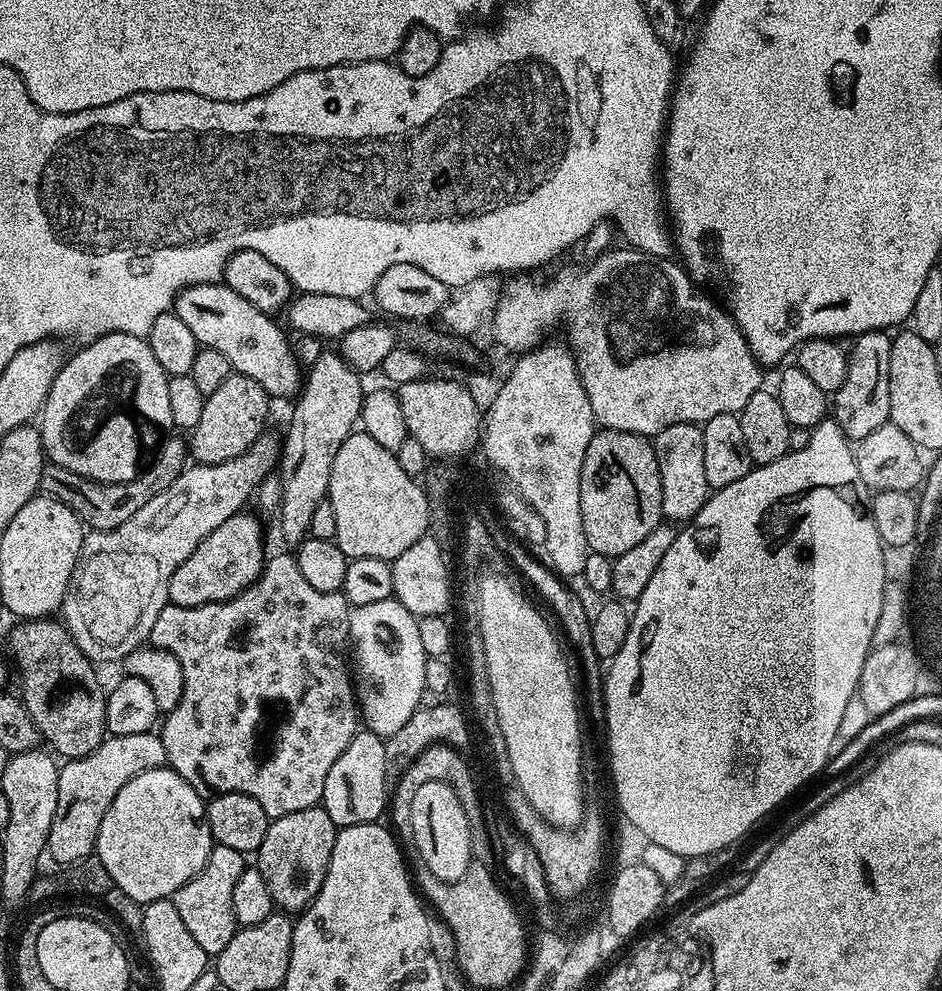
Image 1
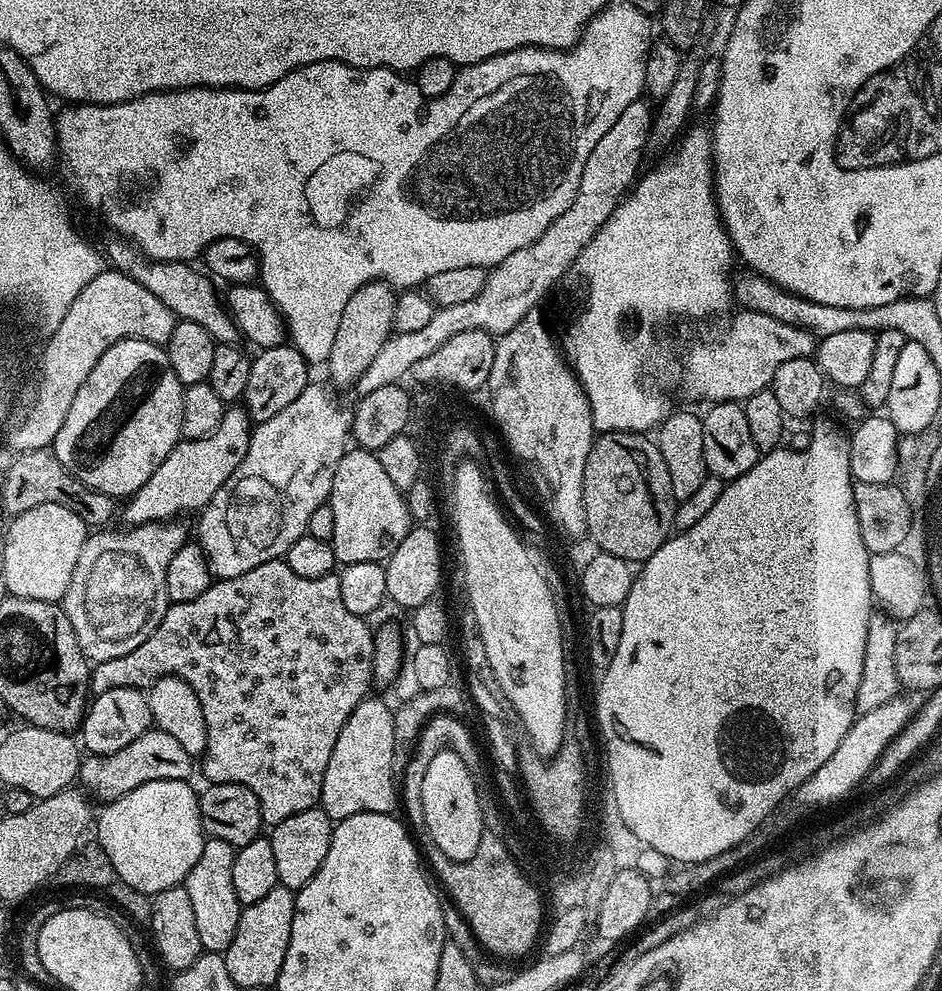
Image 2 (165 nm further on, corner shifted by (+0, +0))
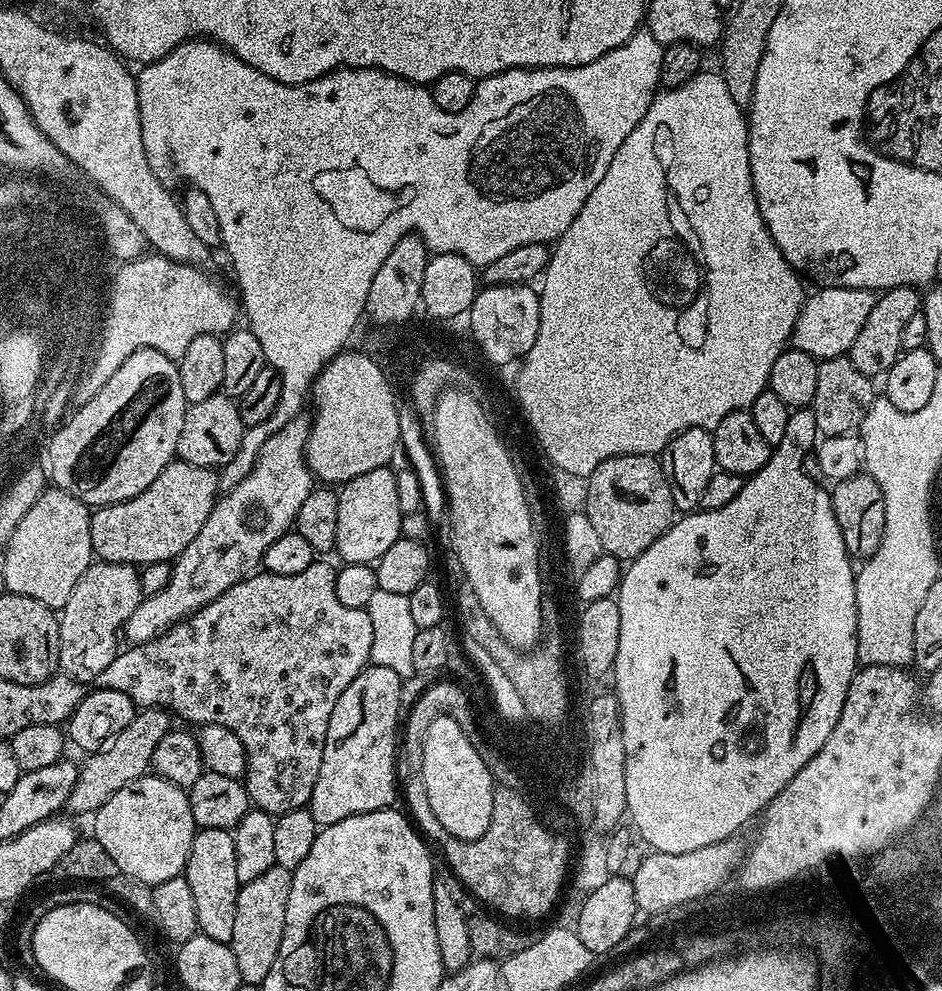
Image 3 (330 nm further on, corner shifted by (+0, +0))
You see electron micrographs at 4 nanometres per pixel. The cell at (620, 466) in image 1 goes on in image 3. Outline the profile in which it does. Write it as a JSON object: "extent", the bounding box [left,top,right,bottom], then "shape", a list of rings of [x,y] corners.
{"extent":[583,454,678,562],"shape":[[[626,454],[606,458],[587,477],[587,482],[583,512],[599,535],[603,551],[621,562],[641,556],[677,519],[678,510],[674,498],[670,498],[670,482],[656,456]]]}

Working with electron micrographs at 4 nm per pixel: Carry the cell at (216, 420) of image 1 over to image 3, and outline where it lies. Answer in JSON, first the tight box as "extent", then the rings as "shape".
{"extent":[90,458,221,566],"shape":[[[179,458],[173,459],[167,464],[142,490],[142,494],[134,494],[134,498],[126,498],[117,504],[101,504],[91,513],[90,542],[92,543],[92,555],[97,561],[106,564],[130,564],[143,566],[154,562],[172,562],[176,557],[194,542],[198,530],[206,526],[206,518],[210,518],[210,510],[216,505],[221,495],[220,477],[217,469],[206,466],[194,466],[190,462]]]}

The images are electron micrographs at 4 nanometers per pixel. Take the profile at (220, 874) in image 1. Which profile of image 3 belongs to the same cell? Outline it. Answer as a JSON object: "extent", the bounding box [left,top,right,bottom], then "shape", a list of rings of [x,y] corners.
{"extent":[183,828,240,944],"shape":[[[226,828],[199,829],[190,846],[183,873],[194,894],[194,911],[198,913],[198,932],[214,942],[231,944],[234,938],[234,906],[238,906],[240,883],[234,862],[234,838]]]}

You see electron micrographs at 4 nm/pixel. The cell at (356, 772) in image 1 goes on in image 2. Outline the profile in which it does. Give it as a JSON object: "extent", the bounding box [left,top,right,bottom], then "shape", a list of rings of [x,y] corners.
{"extent":[319,698,398,822],"shape":[[[366,698],[356,707],[350,714],[350,718],[346,718],[346,726],[342,726],[342,734],[338,734],[338,742],[334,742],[334,754],[330,754],[330,766],[326,766],[326,778],[322,782],[322,794],[320,795],[319,807],[324,809],[324,812],[330,817],[333,822],[339,822],[350,818],[354,814],[362,814],[363,812],[387,812],[393,811],[392,807],[397,807],[398,804],[398,780],[397,777],[392,777],[392,759],[398,755],[396,747],[396,739],[394,738],[394,718],[392,717],[393,709],[387,708],[380,700],[372,700]]]}

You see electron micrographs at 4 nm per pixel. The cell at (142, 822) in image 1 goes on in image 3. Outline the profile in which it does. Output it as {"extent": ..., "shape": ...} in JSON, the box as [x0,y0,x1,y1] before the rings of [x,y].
{"extent":[91,774,198,886],"shape":[[[155,774],[139,776],[134,782],[122,786],[118,794],[111,796],[95,812],[93,820],[96,821],[92,824],[91,835],[100,843],[102,850],[106,850],[110,858],[114,858],[117,873],[153,886],[166,882],[166,878],[174,878],[183,873],[190,846],[198,831],[194,814],[190,814],[187,791]]]}

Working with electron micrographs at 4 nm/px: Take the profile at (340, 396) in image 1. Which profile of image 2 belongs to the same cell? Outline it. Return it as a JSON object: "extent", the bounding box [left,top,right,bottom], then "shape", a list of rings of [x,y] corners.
{"extent":[326,280,397,389],"shape":[[[372,280],[350,294],[350,302],[346,302],[346,310],[342,310],[342,319],[338,321],[338,334],[334,334],[334,347],[326,361],[328,376],[337,389],[344,388],[347,384],[348,387],[355,385],[356,379],[364,373],[366,366],[370,366],[370,361],[377,356],[378,350],[382,350],[389,336],[393,335],[397,295],[397,289],[382,280]]]}

